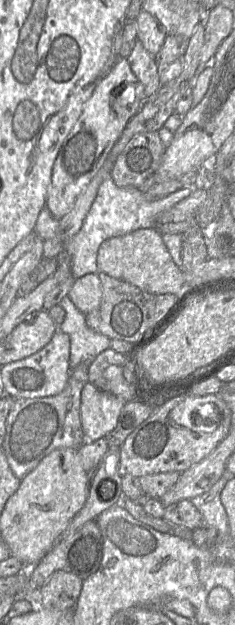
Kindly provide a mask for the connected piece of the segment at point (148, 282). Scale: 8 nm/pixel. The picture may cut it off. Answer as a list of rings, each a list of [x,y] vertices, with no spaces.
[[[145,228],[105,240],[97,253],[98,272],[122,280],[153,294],[172,293],[178,295],[184,290],[184,274],[175,264],[166,247],[162,234],[155,228]]]

